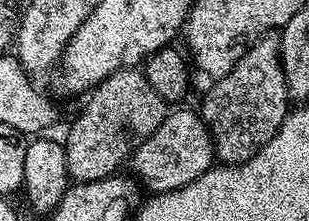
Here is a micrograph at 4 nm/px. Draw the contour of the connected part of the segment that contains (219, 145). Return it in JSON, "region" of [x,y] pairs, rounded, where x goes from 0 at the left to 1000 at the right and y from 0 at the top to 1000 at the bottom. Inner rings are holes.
{"region":[[[906,167],[841,172],[735,344],[699,357],[686,385],[663,425],[663,466],[644,480],[644,511],[676,566],[699,729],[735,751],[777,751],[890,615],[942,493],[929,362],[909,303]]]}

